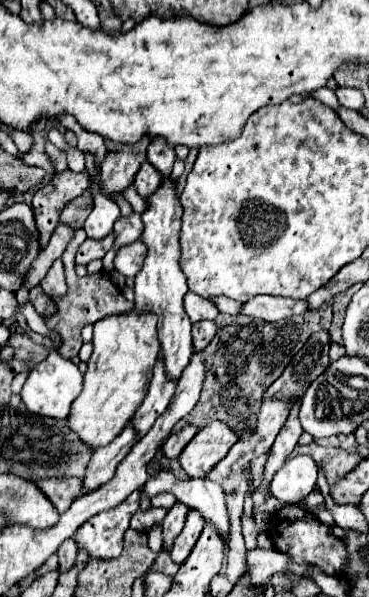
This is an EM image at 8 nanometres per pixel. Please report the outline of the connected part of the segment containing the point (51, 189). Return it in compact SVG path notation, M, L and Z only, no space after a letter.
M63 170L55 172L53 178L43 184L35 196L33 196L33 210L35 210L35 222L41 234L41 248L47 246L57 222L61 208L81 196L89 188L89 172L73 172L73 170Z

